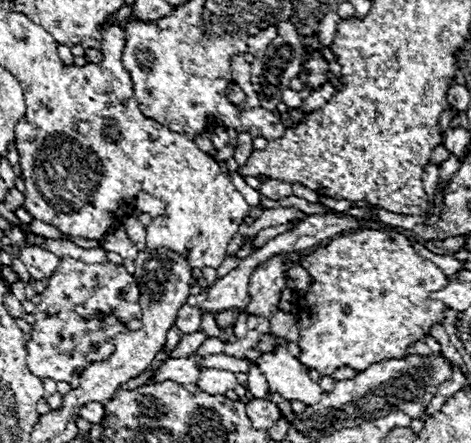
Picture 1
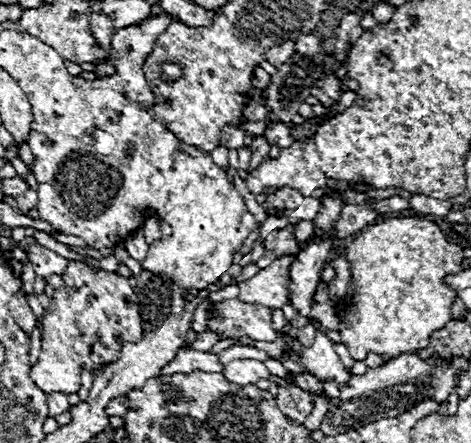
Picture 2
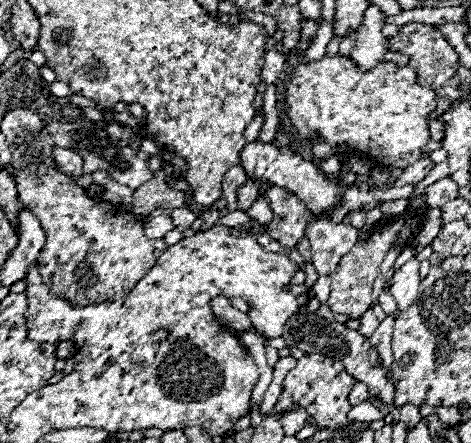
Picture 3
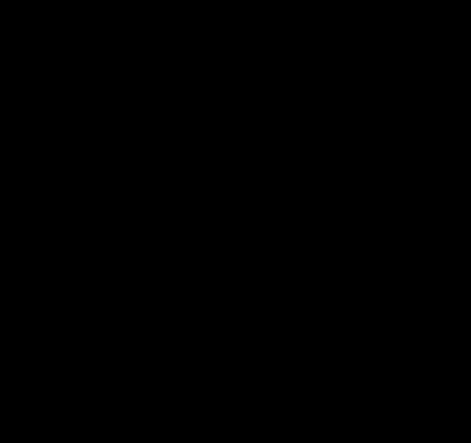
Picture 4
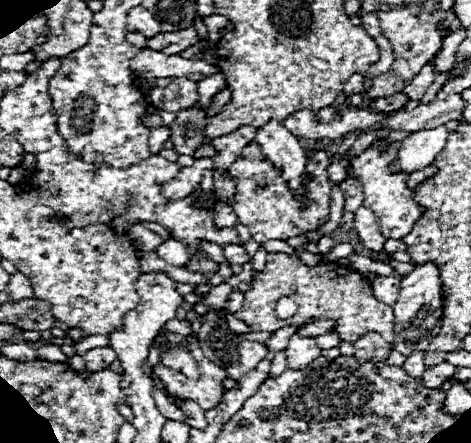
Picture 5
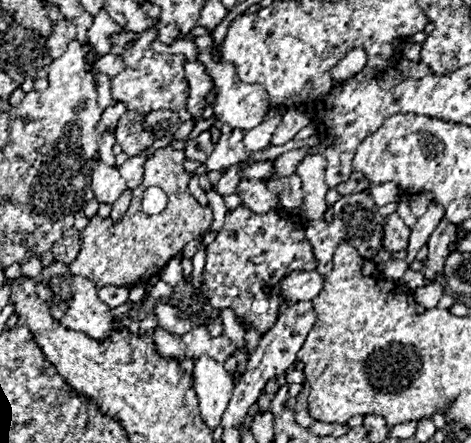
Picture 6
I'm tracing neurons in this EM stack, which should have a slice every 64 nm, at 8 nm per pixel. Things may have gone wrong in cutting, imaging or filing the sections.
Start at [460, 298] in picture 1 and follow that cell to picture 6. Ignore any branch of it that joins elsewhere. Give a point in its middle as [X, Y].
[211, 384]

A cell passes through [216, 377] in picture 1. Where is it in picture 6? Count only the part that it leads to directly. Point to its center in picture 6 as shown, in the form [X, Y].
[107, 186]

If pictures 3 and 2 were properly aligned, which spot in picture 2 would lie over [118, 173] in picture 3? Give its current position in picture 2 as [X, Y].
[280, 89]

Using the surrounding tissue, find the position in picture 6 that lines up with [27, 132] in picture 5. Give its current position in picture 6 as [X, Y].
[443, 84]

